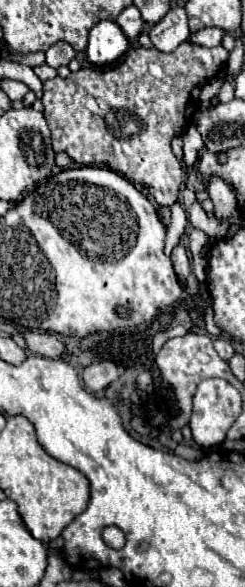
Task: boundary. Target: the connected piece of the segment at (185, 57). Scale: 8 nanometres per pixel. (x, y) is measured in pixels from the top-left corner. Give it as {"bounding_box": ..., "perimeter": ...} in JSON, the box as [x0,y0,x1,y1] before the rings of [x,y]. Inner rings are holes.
{"bounding_box":[42,42,228,208],"perimeter":[[[182,42],[174,52],[170,52],[170,54],[164,54],[164,52],[160,52],[160,50],[156,50],[156,48],[152,48],[152,50],[146,50],[146,48],[142,48],[142,46],[138,46],[138,48],[130,48],[128,52],[126,52],[126,56],[122,58],[122,62],[118,62],[116,66],[104,66],[104,68],[80,68],[78,72],[70,72],[70,76],[68,78],[60,78],[60,76],[56,76],[56,78],[52,78],[52,80],[44,80],[42,82],[42,92],[44,92],[44,108],[46,108],[46,112],[44,112],[44,118],[46,118],[46,122],[48,122],[48,126],[50,126],[50,130],[52,130],[52,148],[54,148],[54,152],[66,152],[74,162],[78,162],[78,164],[86,164],[86,166],[108,166],[110,170],[114,170],[114,172],[118,172],[118,174],[124,174],[132,184],[140,184],[142,188],[148,188],[150,192],[150,196],[156,200],[156,204],[158,206],[166,206],[166,208],[170,208],[176,200],[178,200],[178,190],[180,190],[180,184],[182,184],[182,180],[184,180],[184,172],[182,172],[182,164],[176,160],[176,156],[172,154],[172,148],[170,148],[170,142],[172,142],[172,138],[174,136],[178,136],[178,134],[182,134],[184,130],[186,130],[186,126],[190,124],[190,120],[192,120],[192,114],[196,112],[196,108],[198,108],[198,96],[200,96],[200,90],[202,90],[202,86],[210,80],[210,78],[214,78],[224,66],[226,66],[226,62],[228,62],[228,50],[224,50],[222,46],[216,46],[216,48],[204,48],[204,46],[198,46],[198,44],[192,44],[192,42]]]}

